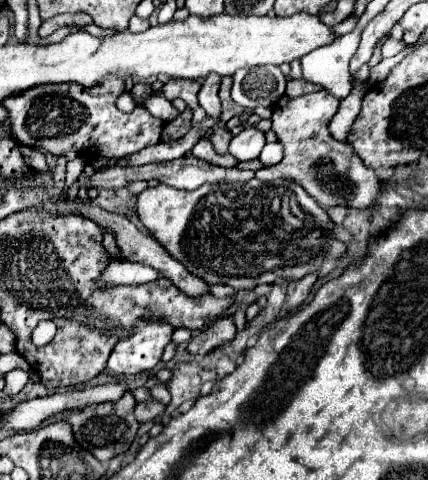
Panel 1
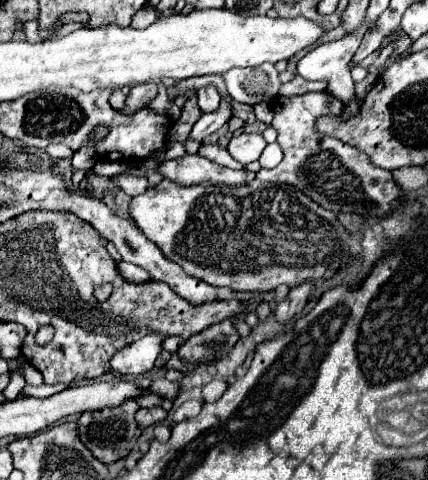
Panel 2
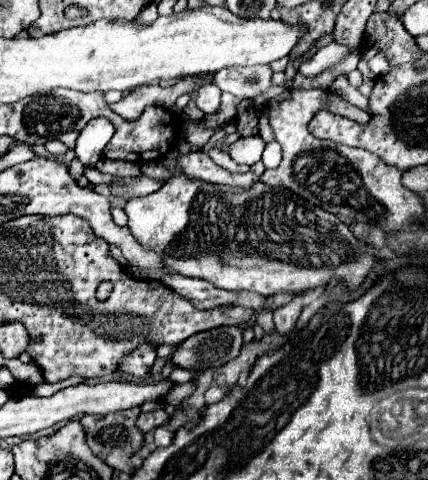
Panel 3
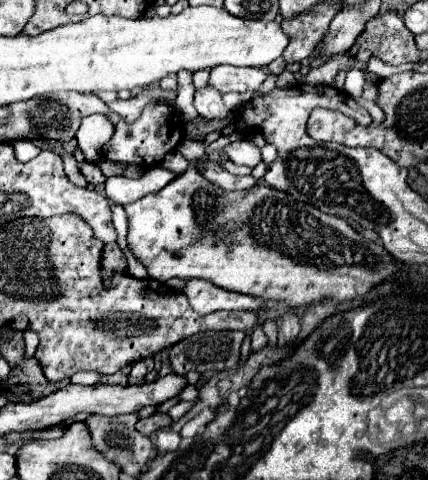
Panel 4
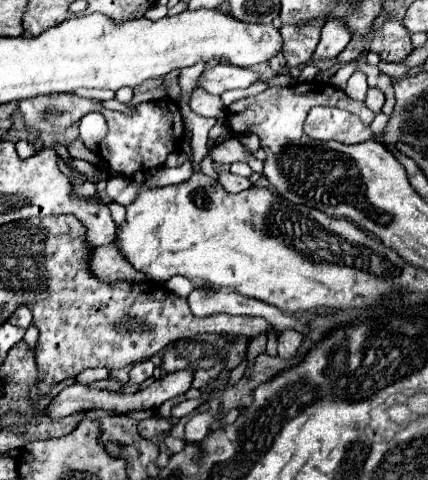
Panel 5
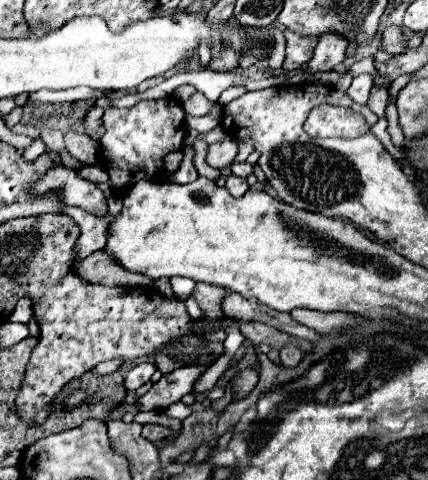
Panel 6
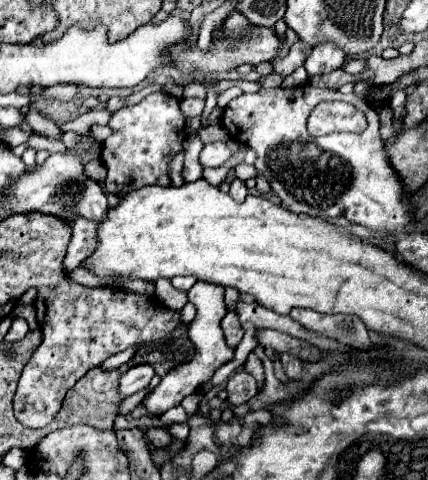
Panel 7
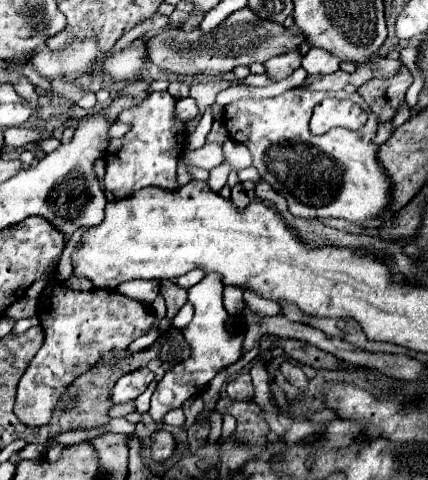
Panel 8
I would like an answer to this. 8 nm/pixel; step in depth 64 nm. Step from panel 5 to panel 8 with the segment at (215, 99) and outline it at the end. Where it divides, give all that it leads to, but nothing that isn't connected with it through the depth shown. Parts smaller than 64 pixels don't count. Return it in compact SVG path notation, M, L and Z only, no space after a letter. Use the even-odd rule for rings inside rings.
M182 98L182 100L178 100L176 110L174 110L174 116L176 116L180 122L188 122L188 120L192 120L196 114L198 114L198 108L196 108L194 98Z

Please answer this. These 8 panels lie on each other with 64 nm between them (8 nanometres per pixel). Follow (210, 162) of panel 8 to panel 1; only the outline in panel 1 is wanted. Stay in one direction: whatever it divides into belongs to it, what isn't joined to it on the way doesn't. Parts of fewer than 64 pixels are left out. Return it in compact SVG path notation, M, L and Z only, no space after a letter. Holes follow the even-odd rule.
M248 126L246 130L242 130L240 134L236 134L230 142L228 152L238 160L238 162L246 162L246 160L256 160L264 148L266 140L264 134L252 126Z

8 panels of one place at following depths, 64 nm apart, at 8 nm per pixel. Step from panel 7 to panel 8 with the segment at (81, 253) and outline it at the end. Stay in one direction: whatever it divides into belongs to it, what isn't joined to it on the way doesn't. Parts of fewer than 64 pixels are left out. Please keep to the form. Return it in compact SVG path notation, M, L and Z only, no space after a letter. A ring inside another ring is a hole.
M80 228L80 232L76 232L76 236L72 236L70 242L66 244L66 248L62 250L60 264L58 264L58 272L56 272L56 276L58 276L60 282L66 282L66 280L70 278L70 274L72 274L72 260L70 260L70 254L76 250L76 246L78 246L78 242L80 242L80 238L82 238L84 232L86 232L86 230Z

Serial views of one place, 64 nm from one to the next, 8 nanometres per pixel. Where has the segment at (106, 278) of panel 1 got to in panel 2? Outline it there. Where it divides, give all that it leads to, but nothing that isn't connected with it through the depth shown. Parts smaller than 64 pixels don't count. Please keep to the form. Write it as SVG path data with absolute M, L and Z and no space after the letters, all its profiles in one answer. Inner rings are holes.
M120 262L118 270L120 270L120 276L124 276L124 280L128 280L128 282L146 282L148 280L148 276L146 276L146 272L142 272L142 268L136 268L128 262Z

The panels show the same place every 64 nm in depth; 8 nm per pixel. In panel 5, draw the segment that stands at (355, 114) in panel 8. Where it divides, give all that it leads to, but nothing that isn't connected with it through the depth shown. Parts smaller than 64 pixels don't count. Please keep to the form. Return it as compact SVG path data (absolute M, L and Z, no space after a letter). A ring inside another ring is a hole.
M316 106L310 110L304 132L314 140L340 140L344 144L374 138L370 126L364 126L358 116L328 106Z

